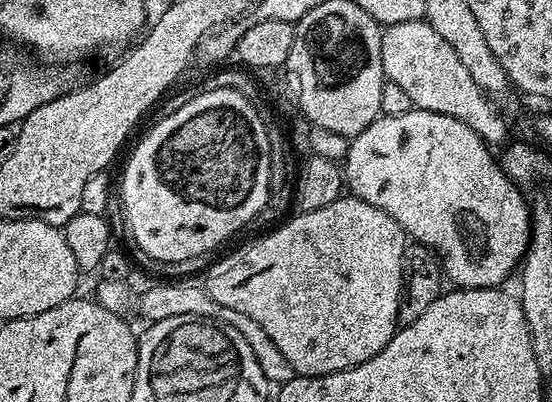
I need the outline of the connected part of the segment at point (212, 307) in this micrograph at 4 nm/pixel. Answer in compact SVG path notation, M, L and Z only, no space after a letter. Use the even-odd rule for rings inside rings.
M164 281L158 287L149 287L142 295L139 295L139 307L146 315L146 320L156 321L167 317L183 317L184 315L198 315L201 319L216 319L223 325L231 325L235 333L243 336L243 341L251 345L251 353L255 353L255 361L259 361L259 369L263 369L263 377L267 377L270 384L280 385L291 381L295 377L295 372L291 361L287 361L287 356L275 346L275 341L267 337L267 333L256 321L251 321L251 317L237 312L236 309L227 309L227 305L219 305L219 301L211 301L211 297L206 293L204 286L195 284L193 281Z

